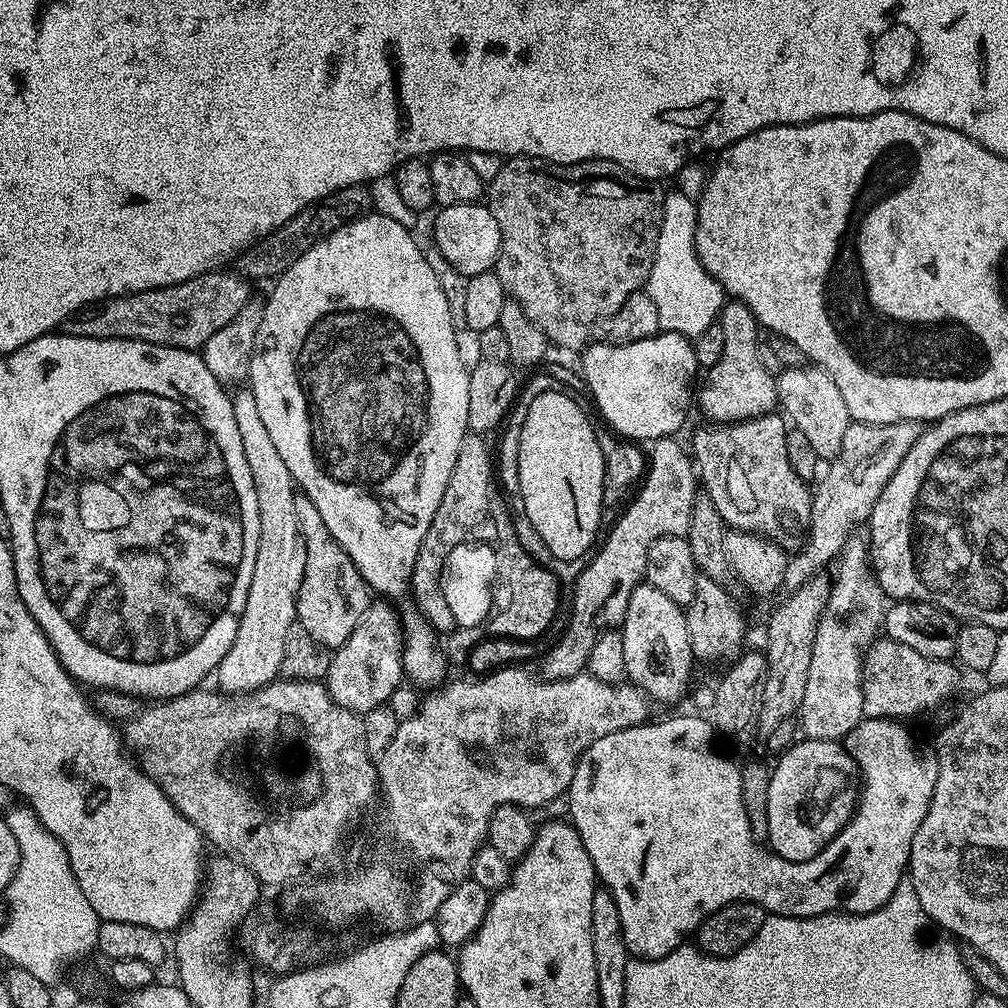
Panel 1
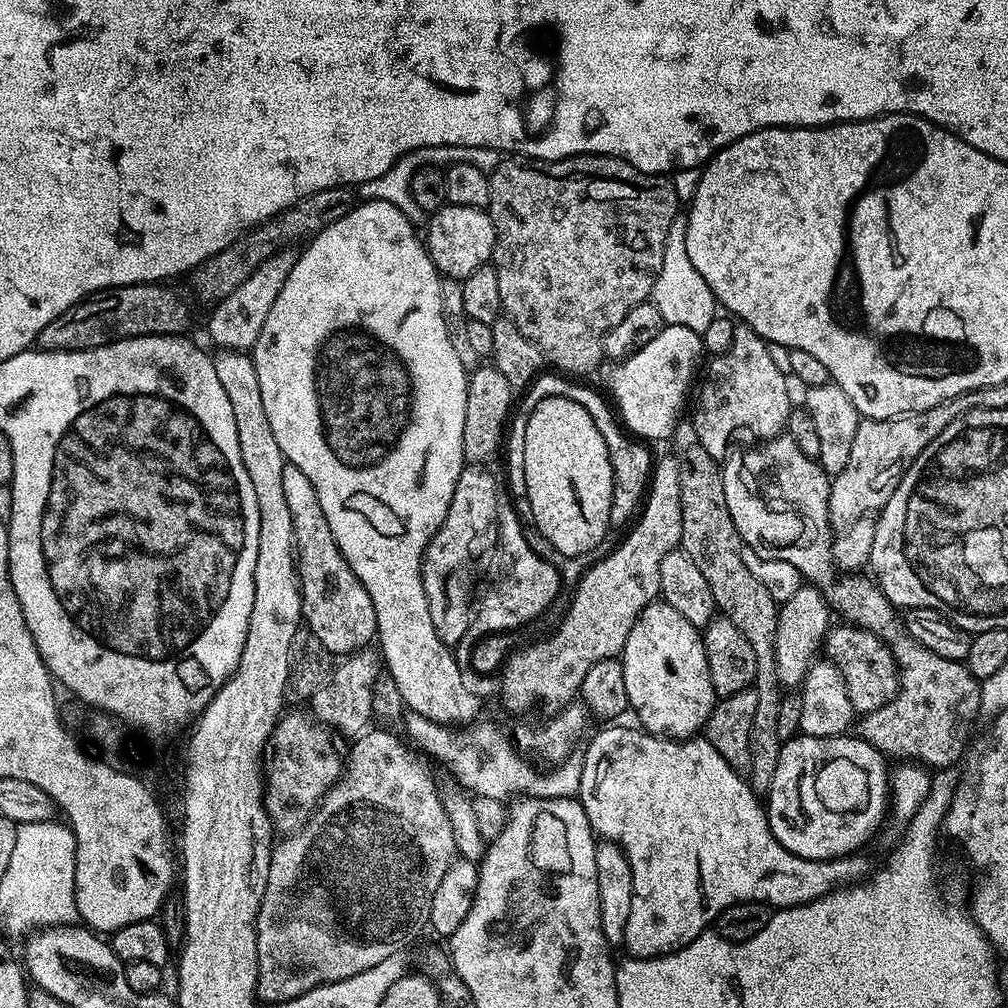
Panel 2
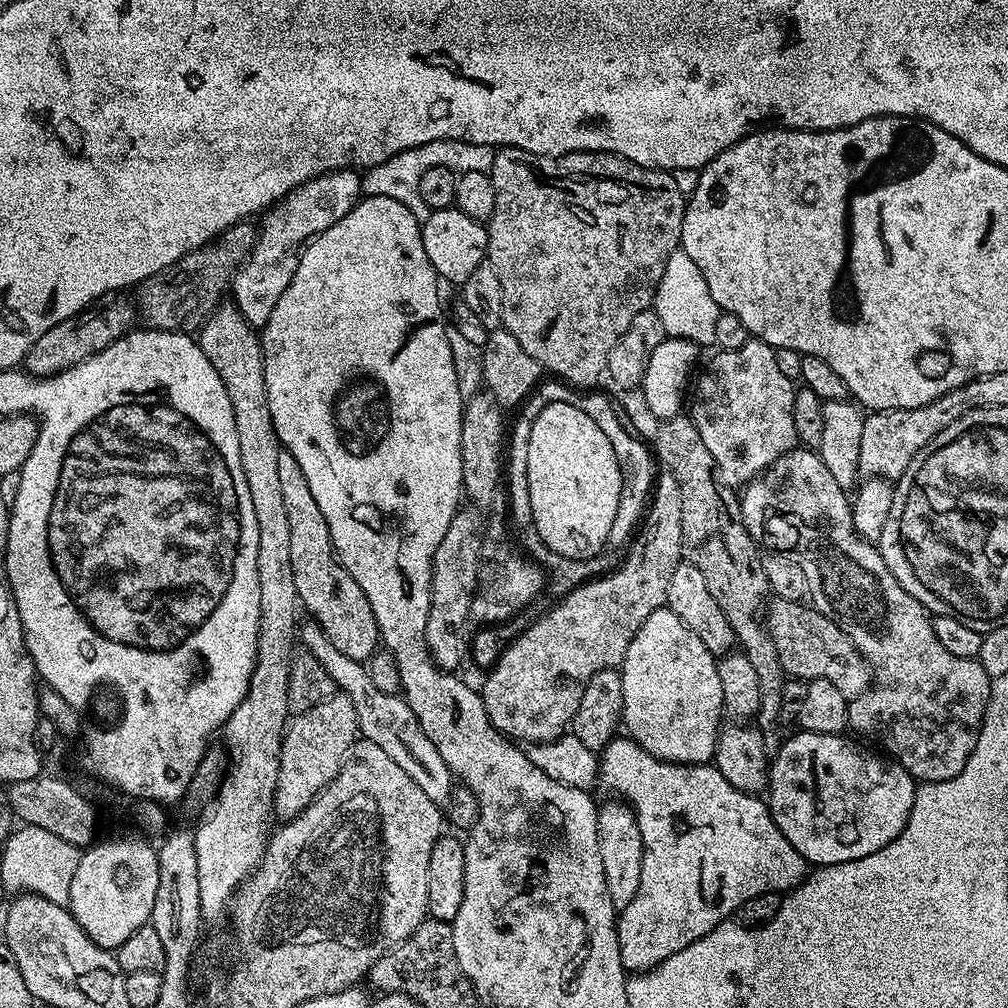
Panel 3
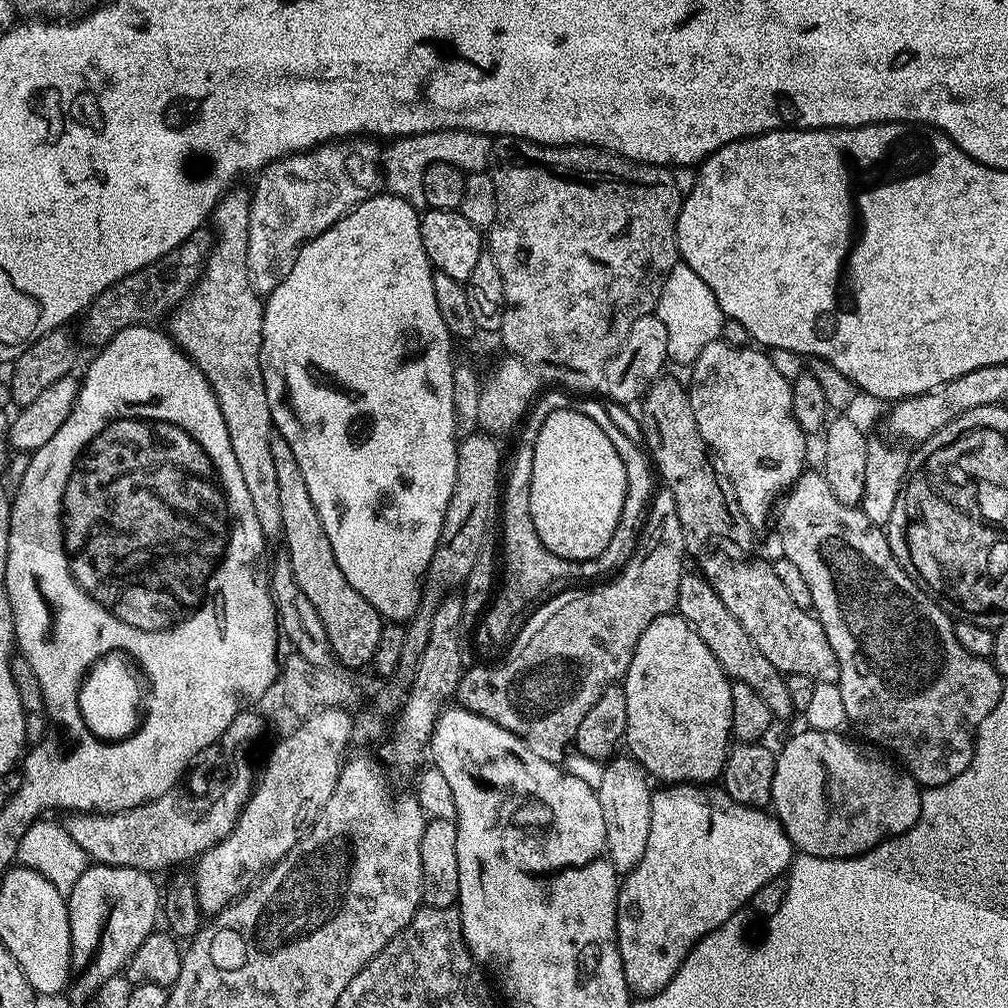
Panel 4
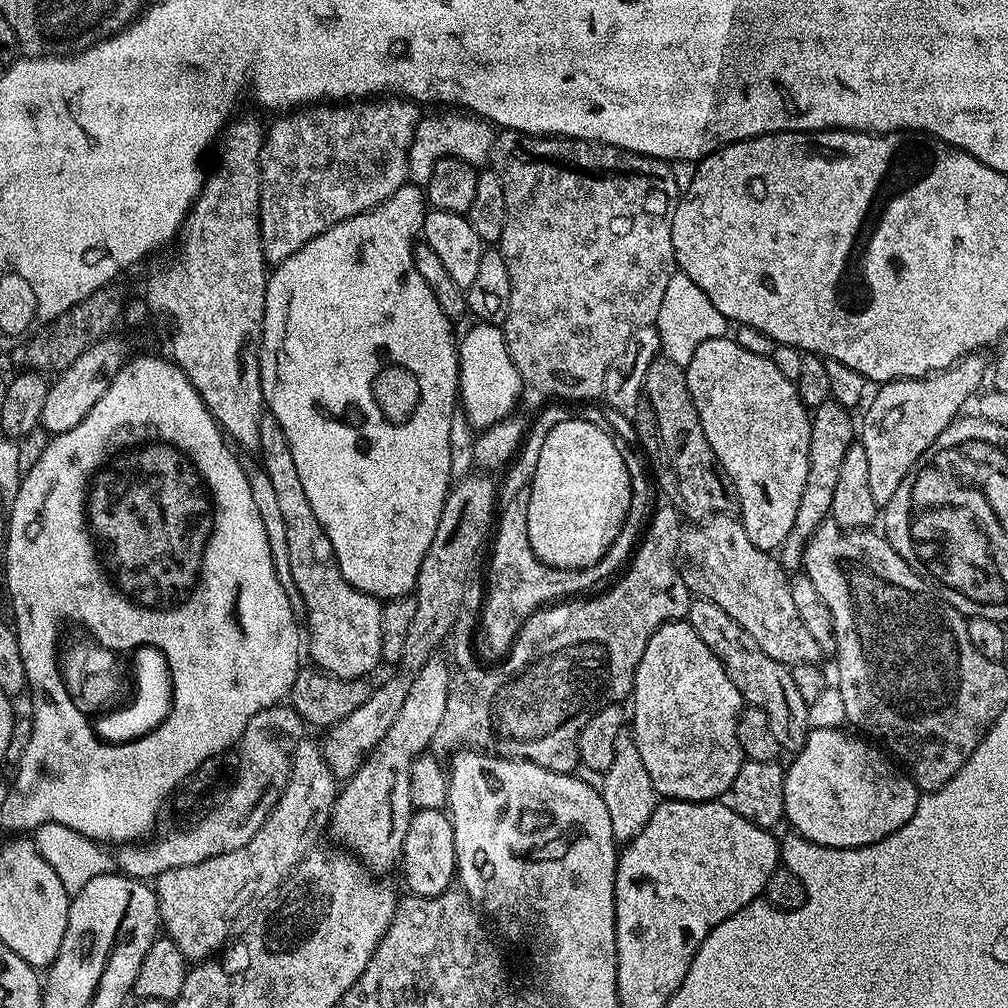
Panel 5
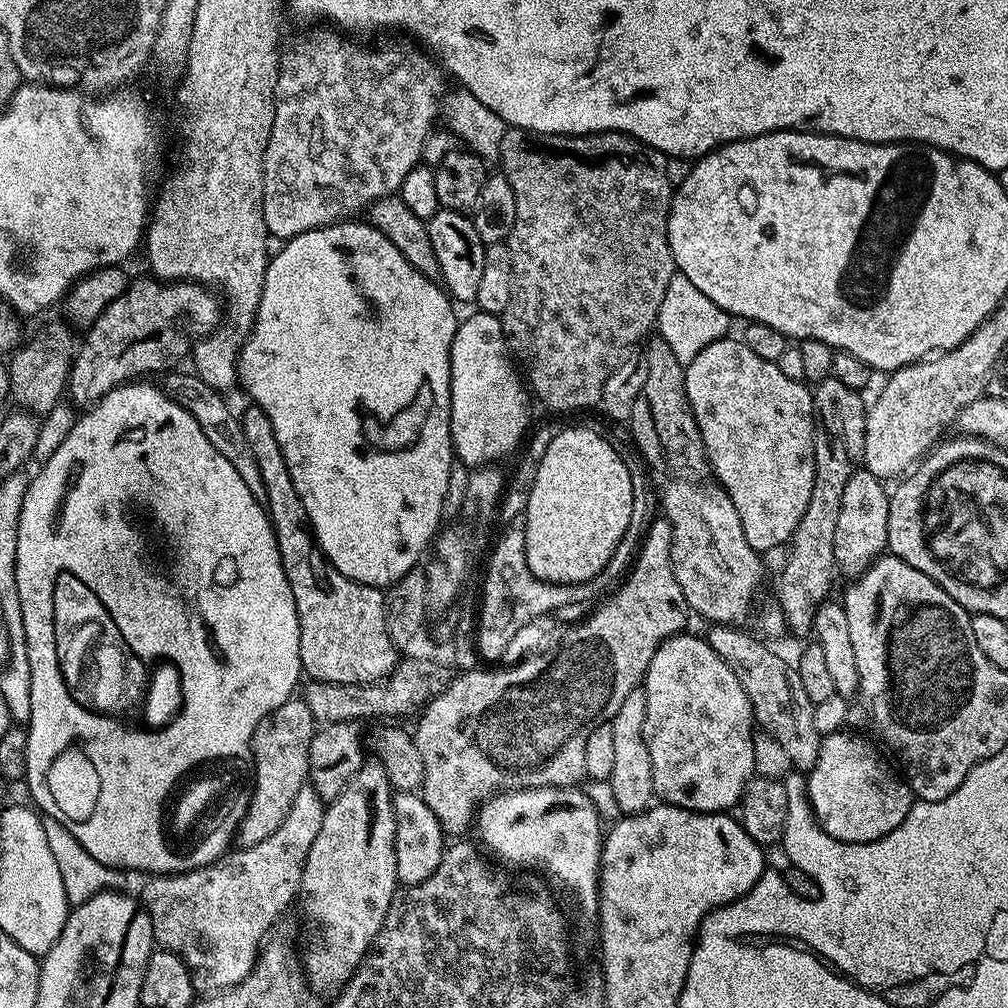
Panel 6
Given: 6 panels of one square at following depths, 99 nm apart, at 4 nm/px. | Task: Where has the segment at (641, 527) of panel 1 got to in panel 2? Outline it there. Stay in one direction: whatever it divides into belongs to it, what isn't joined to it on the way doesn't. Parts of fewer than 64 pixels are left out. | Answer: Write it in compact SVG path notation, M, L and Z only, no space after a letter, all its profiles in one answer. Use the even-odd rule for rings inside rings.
M674 455L664 456L655 461L650 487L642 505L638 519L631 525L628 537L609 554L600 560L580 580L576 593L572 596L572 605L564 616L564 621L556 628L553 636L545 640L533 639L522 648L513 652L502 669L500 680L500 696L516 712L528 712L541 704L548 710L559 710L577 699L582 678L594 666L594 662L611 660L619 657L626 646L626 638L630 638L630 630L640 617L640 612L660 596L660 579L658 566L662 566L662 558L680 543L682 534L682 502L680 501L680 462Z

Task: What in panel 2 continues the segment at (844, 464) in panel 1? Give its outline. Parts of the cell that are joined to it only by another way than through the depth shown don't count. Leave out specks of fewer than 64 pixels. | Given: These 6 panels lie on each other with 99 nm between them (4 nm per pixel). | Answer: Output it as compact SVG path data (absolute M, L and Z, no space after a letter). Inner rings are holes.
M1000 387L979 388L950 398L938 406L930 406L921 412L907 412L889 420L861 419L845 469L830 480L828 520L833 529L844 530L869 514L879 513L918 454L922 454L922 450L926 450L926 446L934 442L934 438L938 438L938 434L942 434L950 422L986 404L1000 404Z

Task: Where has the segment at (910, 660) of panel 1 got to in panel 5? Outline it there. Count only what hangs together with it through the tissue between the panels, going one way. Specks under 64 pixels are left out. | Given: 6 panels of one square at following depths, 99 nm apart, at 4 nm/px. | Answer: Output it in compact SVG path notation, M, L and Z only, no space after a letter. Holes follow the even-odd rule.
M735 515L710 516L689 532L687 529L680 538L678 567L693 597L701 596L722 606L770 658L789 666L821 663L818 642L814 642L794 607L789 573L773 553L763 552L746 538L746 530Z

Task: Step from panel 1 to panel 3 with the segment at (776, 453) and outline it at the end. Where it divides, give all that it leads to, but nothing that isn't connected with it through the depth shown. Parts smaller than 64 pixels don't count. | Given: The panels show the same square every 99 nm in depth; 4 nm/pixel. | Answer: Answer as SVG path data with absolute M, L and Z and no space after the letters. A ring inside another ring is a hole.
M803 446L793 448L785 456L778 458L778 462L770 465L764 473L743 485L738 499L744 525L752 539L756 541L757 545L764 547L765 544L768 550L787 554L790 558L794 558L794 562L798 562L798 566L802 566L802 574L806 574L806 582L808 583L811 607L826 618L833 620L838 626L838 630L842 630L842 634L846 634L846 638L850 638L850 642L854 642L854 646L868 663L870 683L861 696L848 702L848 728L851 731L861 732L864 736L873 736L878 743L884 744L885 749L883 748L883 751L897 764L901 764L911 774L912 779L917 782L933 784L934 782L942 782L946 778L954 778L954 774L958 774L966 766L966 762L974 750L976 733L980 731L980 723L984 720L984 711L988 709L988 700L992 697L993 677L988 676L986 670L982 670L979 659L958 658L958 654L950 654L950 650L946 650L942 646L942 642L938 642L938 634L934 634L932 616L928 609L922 606L922 602L918 602L918 598L914 598L904 589L903 585L898 582L898 578L894 578L894 574L890 574L886 562L882 562L879 547L873 541L864 539L856 532L852 517L853 501L845 488L838 486L838 482L834 482L834 477L831 476L830 470L826 470L826 462L822 462L819 451Z

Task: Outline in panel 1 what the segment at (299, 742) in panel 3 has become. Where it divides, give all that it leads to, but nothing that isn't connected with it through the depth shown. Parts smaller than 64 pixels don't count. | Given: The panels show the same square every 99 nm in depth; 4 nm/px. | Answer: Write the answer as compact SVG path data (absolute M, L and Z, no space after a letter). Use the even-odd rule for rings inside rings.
M376 598L371 601L362 614L358 626L354 626L354 634L346 638L346 642L332 652L330 670L326 677L326 687L330 698L351 712L361 714L383 708L389 703L391 695L405 679L404 663L404 632L402 620L391 608L389 601Z

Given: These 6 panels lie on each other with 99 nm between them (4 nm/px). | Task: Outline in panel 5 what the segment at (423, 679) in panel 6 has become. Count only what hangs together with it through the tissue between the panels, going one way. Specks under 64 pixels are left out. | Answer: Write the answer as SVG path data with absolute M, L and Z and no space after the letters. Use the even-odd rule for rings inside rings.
M381 662L366 676L338 678L330 675L329 672L321 672L315 666L301 667L292 683L290 707L300 715L301 721L305 725L313 724L314 727L320 728L319 730L327 730L332 725L342 722L342 718L346 718L346 714L358 710L358 706L362 706L362 702L366 702L366 698L370 698L370 694L374 694L374 690L378 690L378 686L386 686L386 682L390 682L393 671L393 665Z

